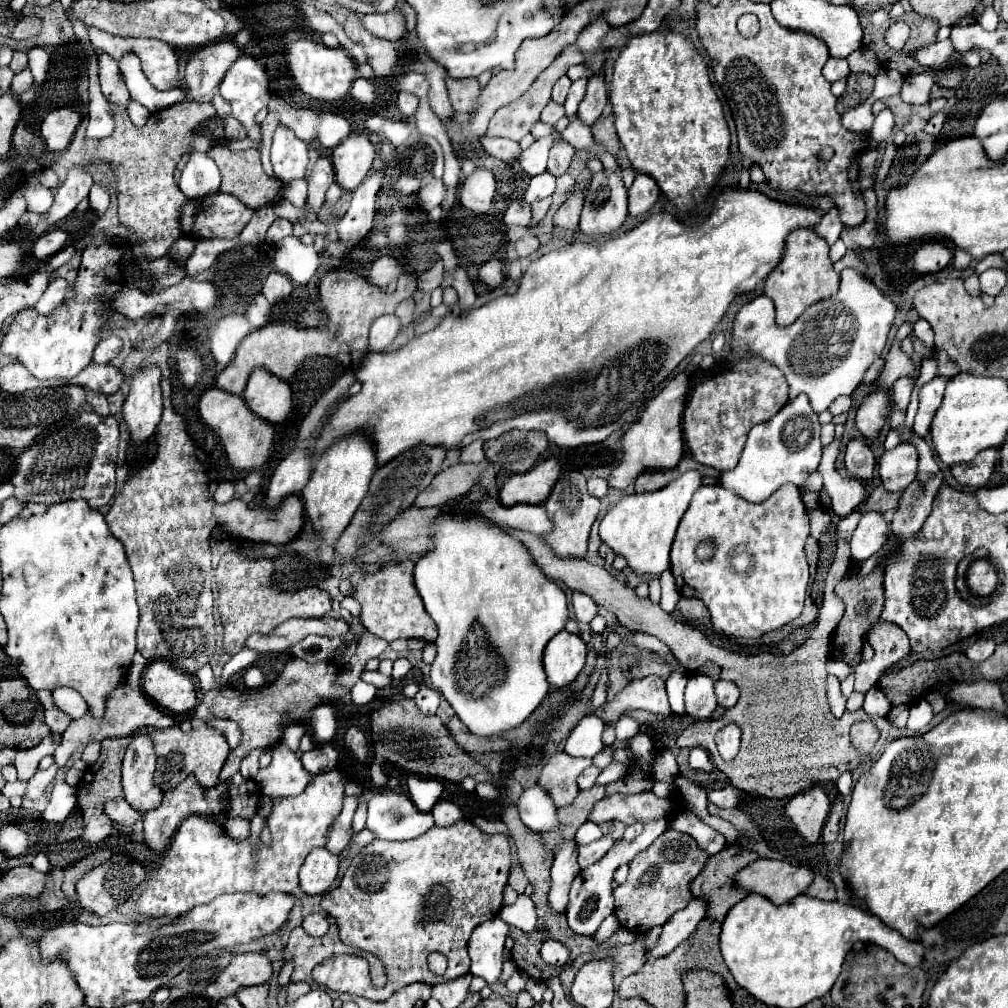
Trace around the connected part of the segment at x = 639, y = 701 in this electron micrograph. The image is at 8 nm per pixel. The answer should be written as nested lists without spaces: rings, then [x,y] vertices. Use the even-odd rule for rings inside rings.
[[[657,675],[627,683],[627,687],[615,695],[615,705],[621,711],[645,709],[655,715],[671,715],[671,707],[665,693],[665,681]]]

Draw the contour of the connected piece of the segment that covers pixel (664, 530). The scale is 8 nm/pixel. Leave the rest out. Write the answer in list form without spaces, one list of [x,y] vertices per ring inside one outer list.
[[[685,471],[667,487],[625,495],[615,503],[599,523],[599,537],[617,553],[623,555],[635,573],[663,573],[669,569],[669,549],[677,531],[677,525],[687,511],[693,493],[701,487],[703,475],[699,471]]]

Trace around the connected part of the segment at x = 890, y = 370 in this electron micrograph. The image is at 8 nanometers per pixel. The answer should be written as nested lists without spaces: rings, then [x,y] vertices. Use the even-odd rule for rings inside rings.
[[[893,345],[889,355],[887,355],[887,361],[885,361],[885,369],[881,371],[879,379],[873,383],[873,389],[875,391],[891,391],[893,383],[899,379],[899,377],[905,377],[905,375],[911,375],[915,371],[911,359],[899,349],[899,345]]]

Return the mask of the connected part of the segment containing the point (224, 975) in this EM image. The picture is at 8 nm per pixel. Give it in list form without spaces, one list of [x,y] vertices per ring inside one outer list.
[[[239,953],[219,973],[219,977],[206,989],[206,998],[218,1001],[225,995],[233,995],[243,985],[261,985],[273,975],[271,959],[265,953]]]

